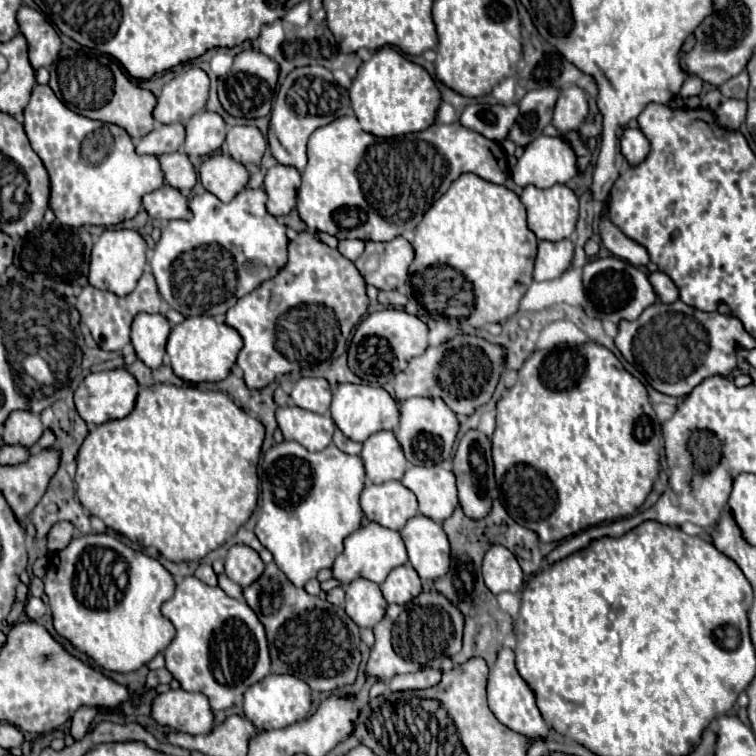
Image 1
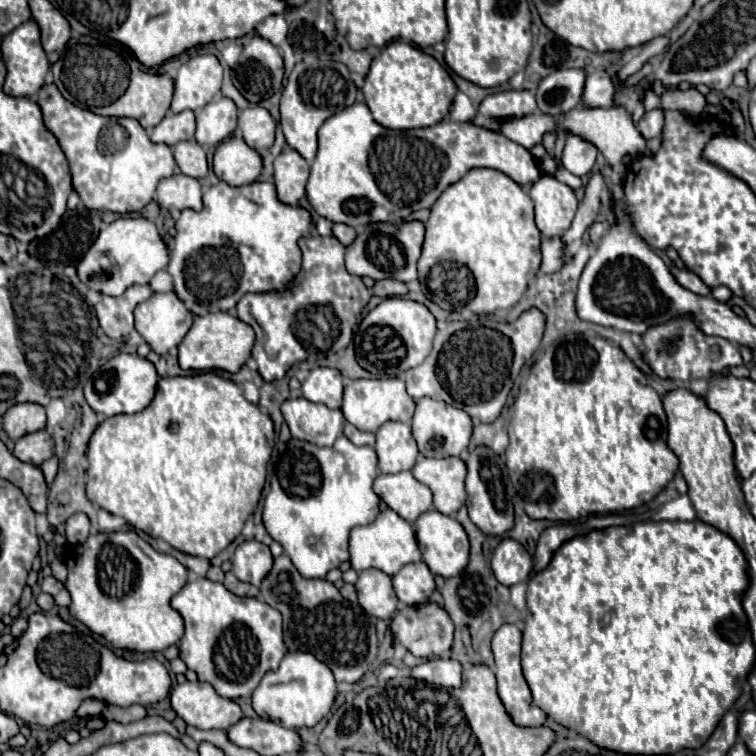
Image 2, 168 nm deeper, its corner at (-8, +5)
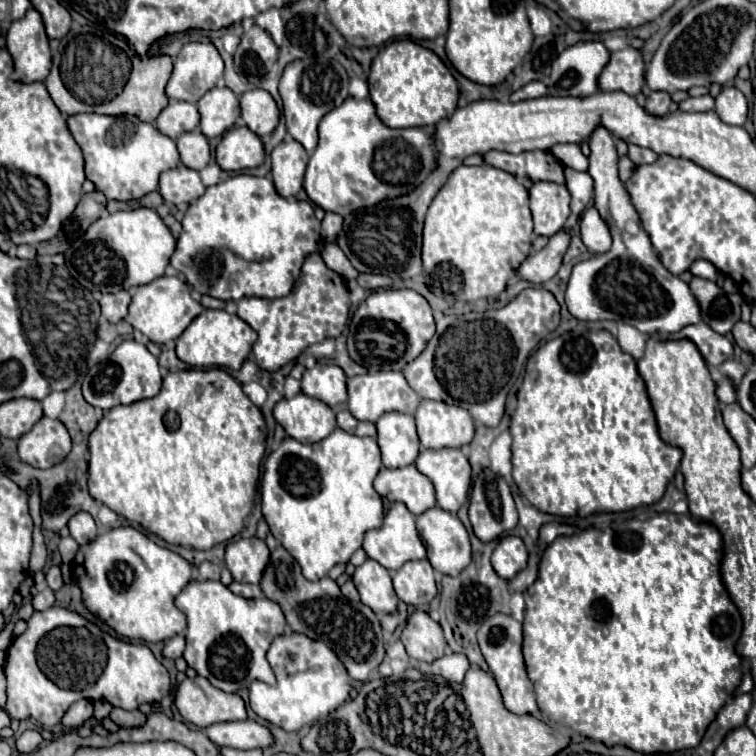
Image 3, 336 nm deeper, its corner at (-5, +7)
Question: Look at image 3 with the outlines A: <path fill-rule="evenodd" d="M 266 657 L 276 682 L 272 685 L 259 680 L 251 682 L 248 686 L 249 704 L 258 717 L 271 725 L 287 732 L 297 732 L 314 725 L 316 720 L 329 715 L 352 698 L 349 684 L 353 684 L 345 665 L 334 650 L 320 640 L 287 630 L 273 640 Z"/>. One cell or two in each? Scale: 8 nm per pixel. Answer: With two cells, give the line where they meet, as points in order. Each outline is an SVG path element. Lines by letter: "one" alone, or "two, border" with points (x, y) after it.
A: one

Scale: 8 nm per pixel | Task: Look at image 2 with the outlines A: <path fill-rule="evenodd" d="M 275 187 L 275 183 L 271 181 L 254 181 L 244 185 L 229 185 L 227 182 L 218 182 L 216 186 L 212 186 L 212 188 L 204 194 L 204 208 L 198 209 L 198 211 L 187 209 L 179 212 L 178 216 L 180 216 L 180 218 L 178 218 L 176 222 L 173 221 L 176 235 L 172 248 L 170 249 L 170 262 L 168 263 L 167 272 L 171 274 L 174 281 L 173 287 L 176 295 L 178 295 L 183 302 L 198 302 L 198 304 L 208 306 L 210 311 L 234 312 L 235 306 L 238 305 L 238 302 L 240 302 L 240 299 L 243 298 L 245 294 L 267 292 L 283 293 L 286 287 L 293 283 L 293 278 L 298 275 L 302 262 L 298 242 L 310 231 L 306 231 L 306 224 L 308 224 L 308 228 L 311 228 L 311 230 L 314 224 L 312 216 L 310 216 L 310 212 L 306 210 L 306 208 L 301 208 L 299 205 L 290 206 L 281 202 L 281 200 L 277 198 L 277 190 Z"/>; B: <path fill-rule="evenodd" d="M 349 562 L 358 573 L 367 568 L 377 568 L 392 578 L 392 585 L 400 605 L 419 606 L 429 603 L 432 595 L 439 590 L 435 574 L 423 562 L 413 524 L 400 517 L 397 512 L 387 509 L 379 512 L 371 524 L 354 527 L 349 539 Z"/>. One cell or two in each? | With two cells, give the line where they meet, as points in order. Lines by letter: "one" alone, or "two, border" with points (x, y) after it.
A: one
B: two, border (422, 561), (406, 563), (390, 576)

